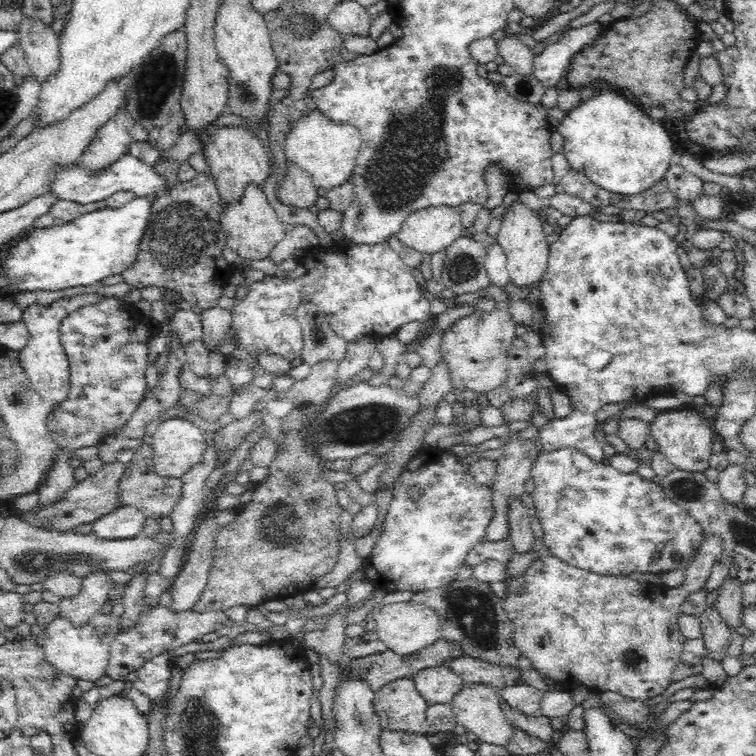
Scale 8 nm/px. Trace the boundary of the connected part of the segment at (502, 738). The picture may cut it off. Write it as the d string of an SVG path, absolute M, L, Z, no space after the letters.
M482 683L464 684L454 695L452 700L452 711L458 721L459 729L467 733L476 734L480 743L488 743L506 747L513 735L513 726L506 720L502 707L500 707L501 695L498 688Z

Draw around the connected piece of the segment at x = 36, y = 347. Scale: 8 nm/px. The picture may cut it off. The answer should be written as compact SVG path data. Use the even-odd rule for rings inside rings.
M84 293L54 300L49 305L31 304L23 310L22 318L29 330L29 337L27 343L19 350L19 363L31 380L30 385L43 399L54 404L62 402L70 388L69 362L58 332L62 319L80 307L99 303L103 298L104 296L97 293Z

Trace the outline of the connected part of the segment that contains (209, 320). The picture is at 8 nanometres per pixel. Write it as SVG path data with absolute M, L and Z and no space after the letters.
M216 305L214 308L203 310L200 320L203 326L202 342L210 352L218 352L230 328L232 313Z

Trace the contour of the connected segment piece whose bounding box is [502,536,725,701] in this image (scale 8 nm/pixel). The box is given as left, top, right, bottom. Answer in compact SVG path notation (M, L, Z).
M705 537L684 581L677 587L661 586L654 592L654 600L650 589L638 594L640 583L629 575L596 574L545 553L521 575L522 594L506 592L502 602L514 625L514 645L543 676L550 676L552 664L552 668L570 674L570 680L597 692L615 692L632 700L654 698L673 682L672 672L687 641L678 625L682 602L691 592L702 589L715 558L724 553L722 540Z

